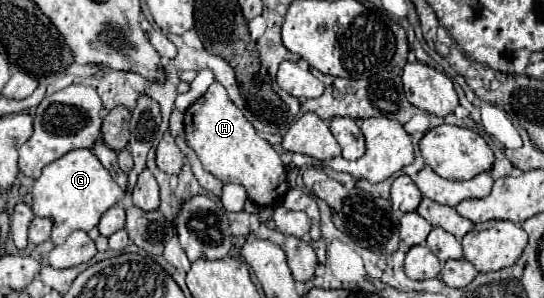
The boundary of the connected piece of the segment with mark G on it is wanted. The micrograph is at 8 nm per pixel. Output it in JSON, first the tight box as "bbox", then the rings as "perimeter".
{"bbox":[31,149,125,245],"perimeter":[[[91,149],[69,151],[67,155],[45,165],[31,193],[33,193],[33,213],[37,217],[53,219],[51,241],[55,245],[61,245],[77,229],[81,231],[93,229],[99,223],[101,215],[125,195],[125,191],[113,181],[109,171],[101,165],[101,161],[95,157]]]}

